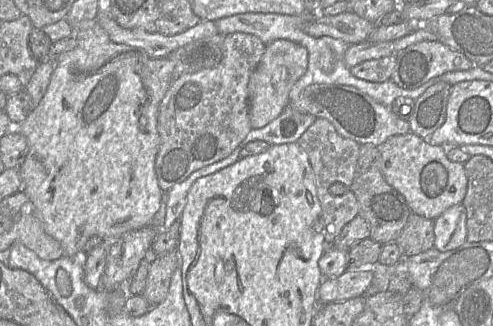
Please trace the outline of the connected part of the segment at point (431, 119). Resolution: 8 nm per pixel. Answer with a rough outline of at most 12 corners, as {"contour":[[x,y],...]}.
{"contour":[[439,81],[415,100],[410,132],[442,126],[451,87]]}

